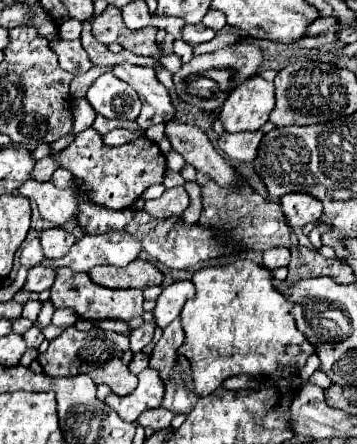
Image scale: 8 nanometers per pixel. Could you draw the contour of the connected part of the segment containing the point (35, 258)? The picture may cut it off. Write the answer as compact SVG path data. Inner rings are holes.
M32 239L24 249L22 249L22 253L20 253L20 263L24 265L24 267L34 267L34 265L38 265L40 261L44 259L44 255L42 255L42 247L40 247L40 243L38 243L38 239Z

